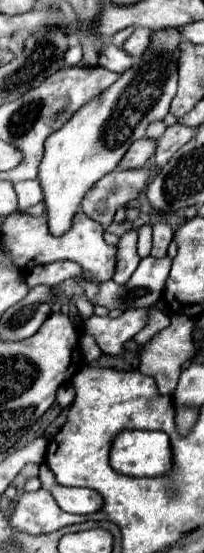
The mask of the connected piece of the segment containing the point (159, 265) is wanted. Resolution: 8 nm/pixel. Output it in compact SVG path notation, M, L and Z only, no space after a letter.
M142 258L138 270L132 274L130 282L120 286L114 280L102 282L98 292L98 306L104 308L144 308L152 306L156 300L160 300L164 292L164 282L168 280L168 270L172 266L172 260L166 258Z

